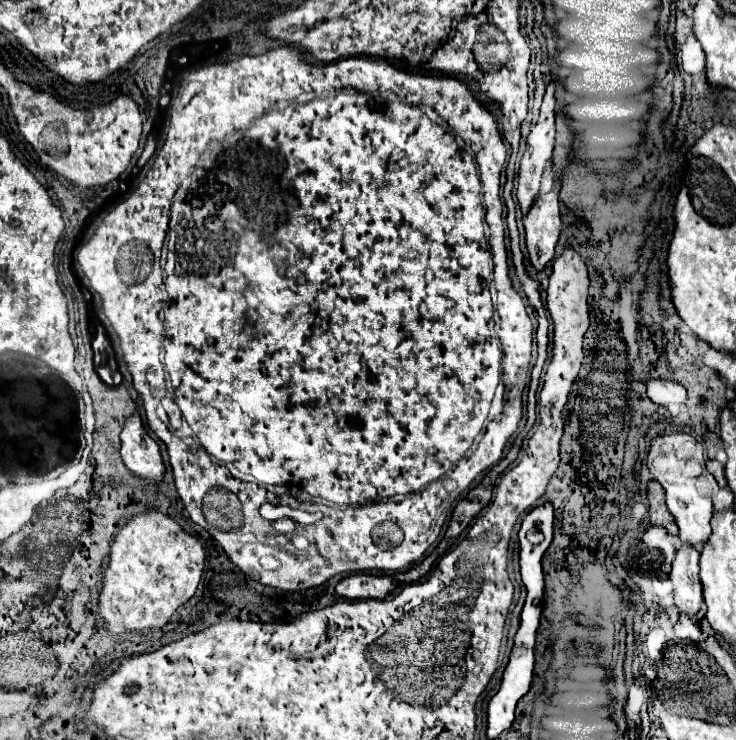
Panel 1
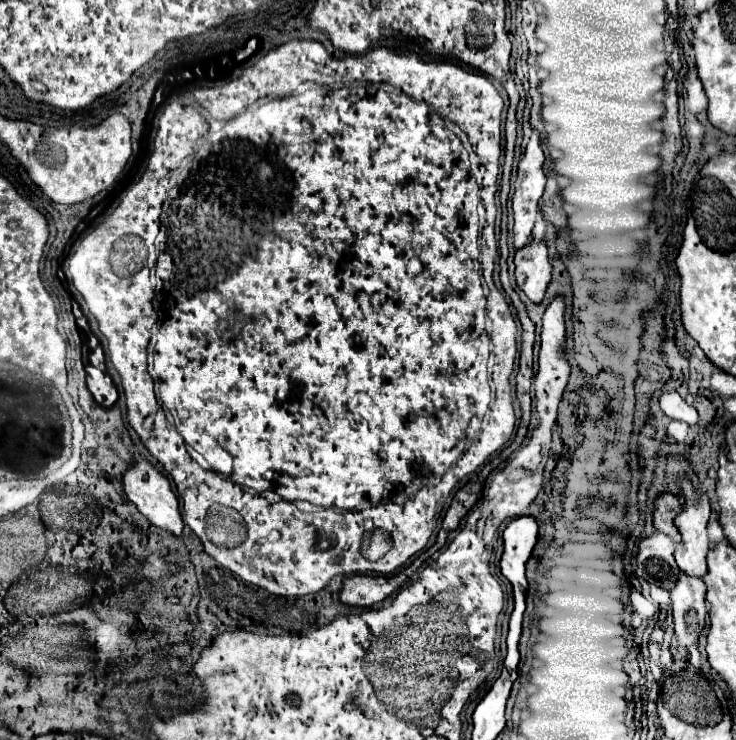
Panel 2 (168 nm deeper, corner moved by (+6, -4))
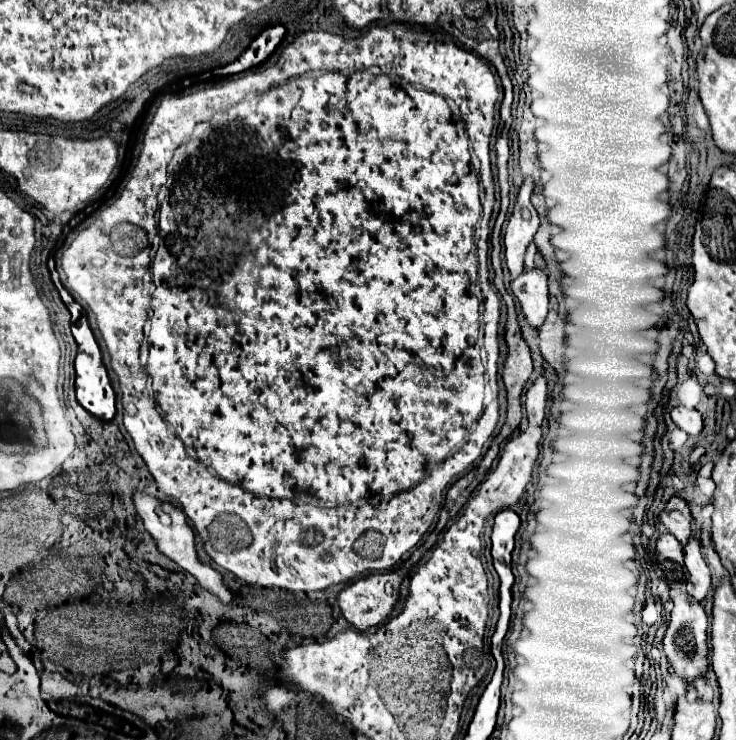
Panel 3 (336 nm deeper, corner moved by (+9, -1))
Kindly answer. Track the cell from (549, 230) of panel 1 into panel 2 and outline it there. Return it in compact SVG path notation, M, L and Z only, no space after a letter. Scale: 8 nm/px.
M530 242L522 250L514 254L516 264L516 284L518 288L534 302L540 304L544 300L546 288L552 278L552 266L548 260L548 250L544 242Z

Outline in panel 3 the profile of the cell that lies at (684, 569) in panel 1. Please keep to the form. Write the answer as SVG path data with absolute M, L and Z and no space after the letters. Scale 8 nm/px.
M681 593L679 597L675 597L675 607L671 611L671 621L669 621L669 629L665 633L663 639L663 649L667 659L673 663L677 675L685 677L689 685L693 685L695 677L705 675L707 673L707 655L709 655L709 647L707 647L707 615L703 611L703 605L689 597L687 593Z

